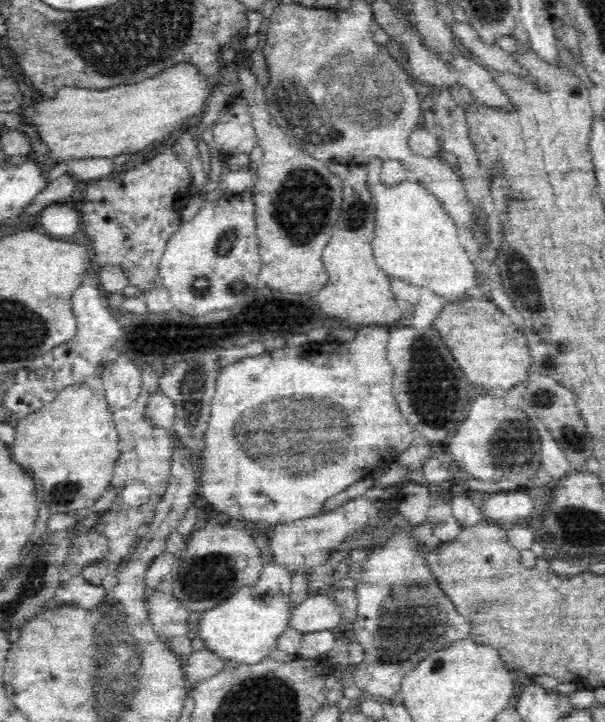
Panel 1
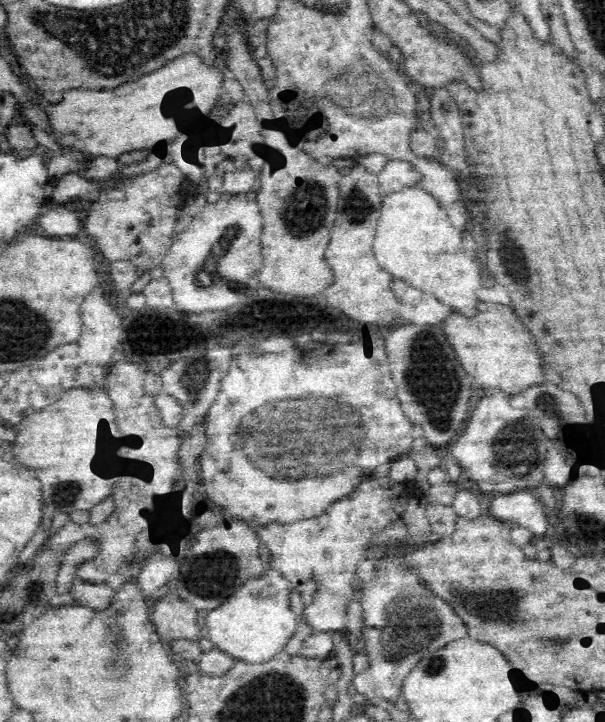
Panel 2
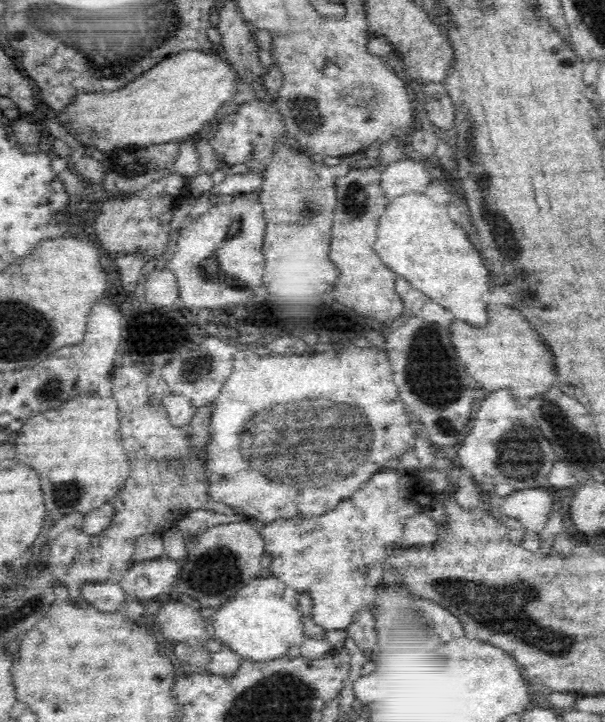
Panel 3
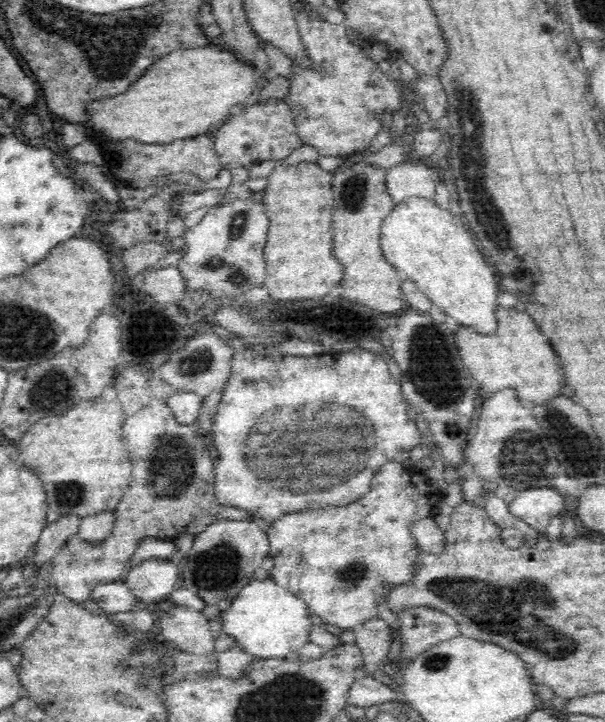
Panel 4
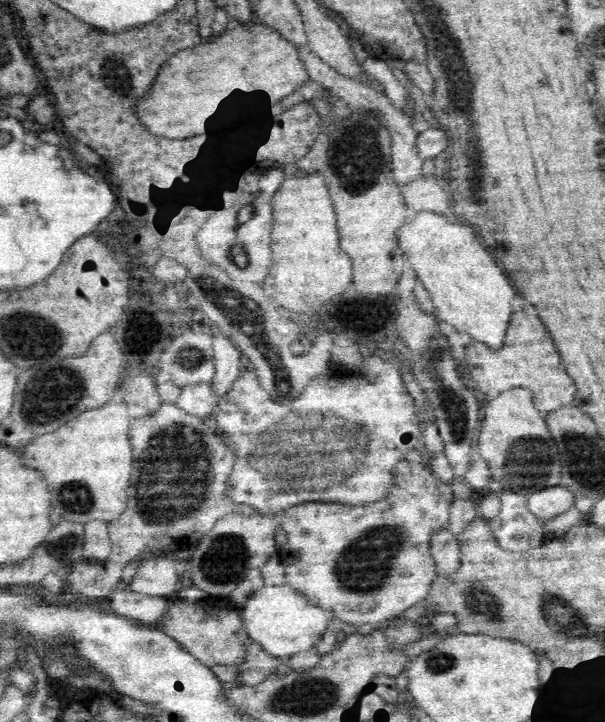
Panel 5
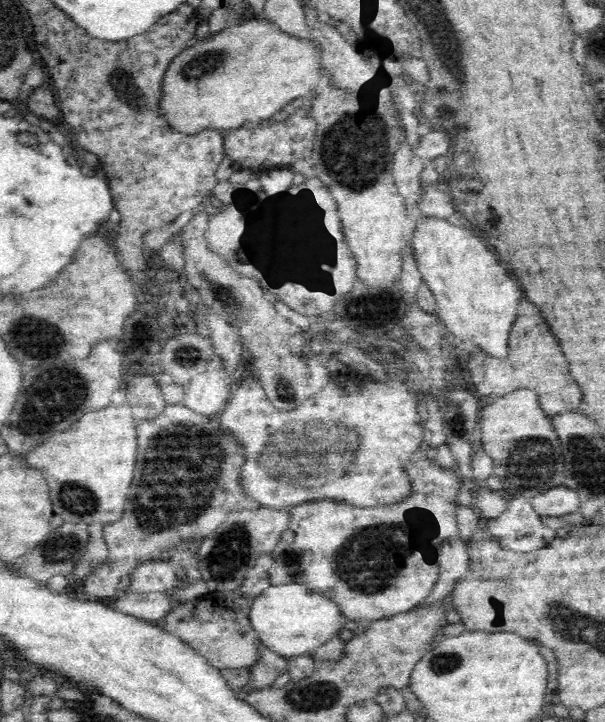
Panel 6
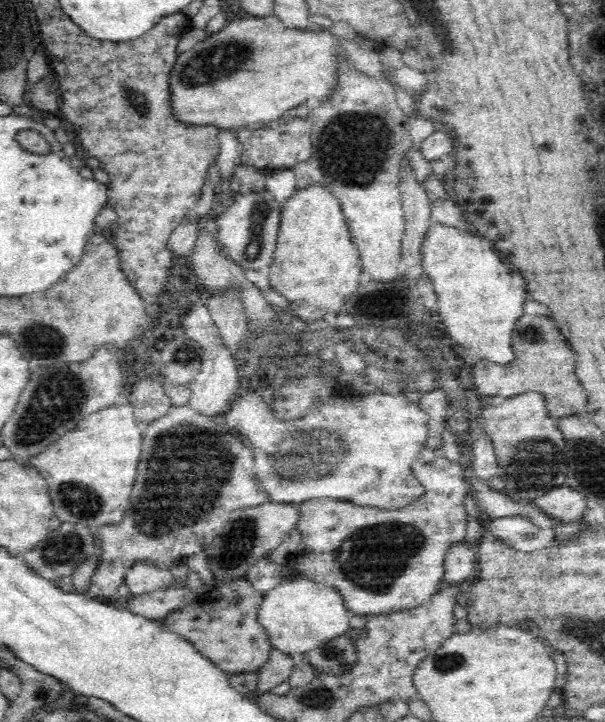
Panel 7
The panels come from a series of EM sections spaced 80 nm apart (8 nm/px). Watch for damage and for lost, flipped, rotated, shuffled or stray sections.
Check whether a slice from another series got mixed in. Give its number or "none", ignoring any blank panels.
none

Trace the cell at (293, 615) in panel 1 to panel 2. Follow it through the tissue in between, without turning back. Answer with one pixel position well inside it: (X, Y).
(327, 548)

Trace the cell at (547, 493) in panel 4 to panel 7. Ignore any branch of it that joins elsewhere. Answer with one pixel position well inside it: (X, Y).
(563, 504)

